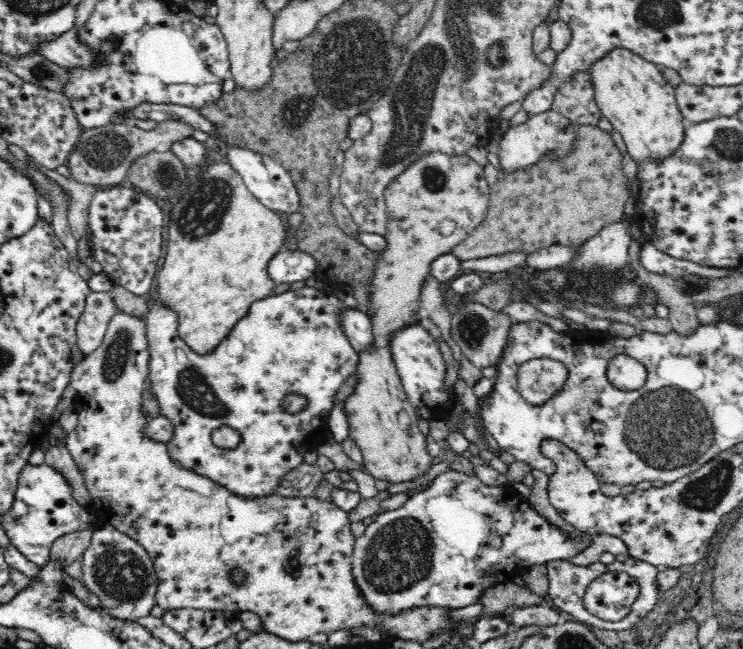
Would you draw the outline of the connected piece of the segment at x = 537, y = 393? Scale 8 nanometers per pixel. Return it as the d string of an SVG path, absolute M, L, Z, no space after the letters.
M533 359L518 370L518 391L528 403L540 406L558 394L568 378L569 371L564 363Z

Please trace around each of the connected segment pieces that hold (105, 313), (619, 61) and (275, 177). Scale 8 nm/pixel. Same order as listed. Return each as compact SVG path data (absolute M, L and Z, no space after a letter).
M91 291L87 296L84 312L76 325L77 346L85 357L102 344L108 322L116 310L112 294L108 291Z
M614 48L588 66L594 98L613 128L622 135L636 165L672 157L684 142L686 120L676 104L675 88L662 75L662 68L631 50Z
M227 147L226 161L246 183L247 189L264 205L274 211L299 212L300 195L289 172L268 156L247 148Z

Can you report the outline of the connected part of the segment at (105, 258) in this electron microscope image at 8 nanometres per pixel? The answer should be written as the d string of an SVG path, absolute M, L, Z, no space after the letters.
M112 185L99 188L89 206L89 227L93 256L110 274L114 285L123 286L132 294L144 296L152 286L158 262L162 258L164 216L151 196L133 189Z

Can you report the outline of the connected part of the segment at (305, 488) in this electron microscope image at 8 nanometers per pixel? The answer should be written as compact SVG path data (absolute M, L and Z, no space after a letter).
M303 462L279 480L279 487L275 488L275 494L286 498L313 497L323 474L318 465Z

